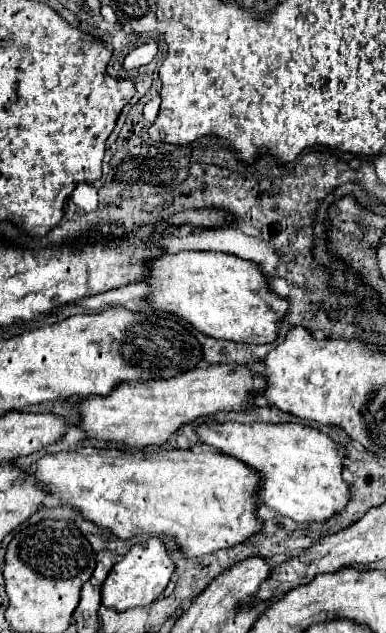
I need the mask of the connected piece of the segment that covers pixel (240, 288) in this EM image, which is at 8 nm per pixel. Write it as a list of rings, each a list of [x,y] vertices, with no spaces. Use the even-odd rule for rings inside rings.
[[[180,251],[174,255],[164,255],[148,267],[144,281],[152,287],[148,303],[154,311],[176,313],[188,319],[188,323],[192,323],[198,331],[234,343],[272,343],[278,337],[278,323],[284,319],[290,307],[288,297],[280,297],[268,287],[268,277],[260,271],[256,263],[228,253]]]

